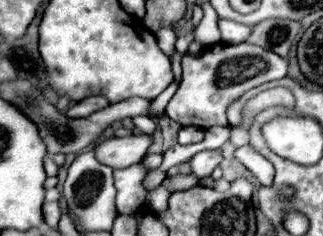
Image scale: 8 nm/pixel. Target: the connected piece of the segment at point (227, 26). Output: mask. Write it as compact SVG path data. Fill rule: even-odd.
M219 20L219 30L221 30L225 44L241 44L241 42L245 42L245 36L249 36L249 32L251 32L249 26L229 22L229 20Z

